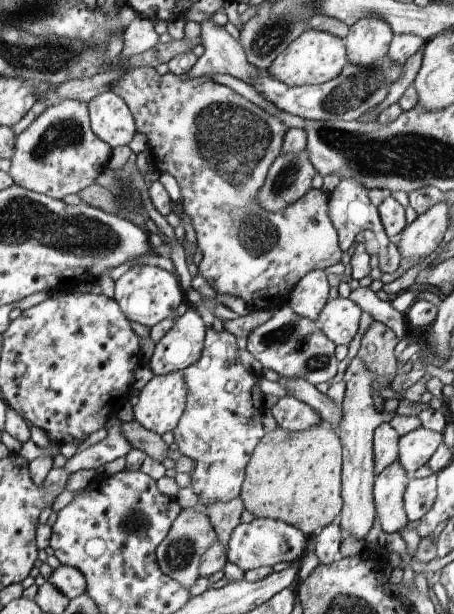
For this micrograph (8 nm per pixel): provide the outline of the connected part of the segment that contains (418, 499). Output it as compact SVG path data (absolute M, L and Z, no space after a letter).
M436 474L428 478L417 478L409 475L407 487L404 491L403 507L406 513L407 521L420 520L432 508L436 500Z

